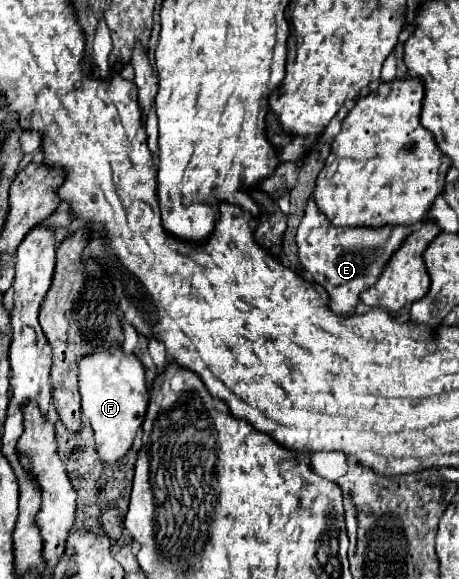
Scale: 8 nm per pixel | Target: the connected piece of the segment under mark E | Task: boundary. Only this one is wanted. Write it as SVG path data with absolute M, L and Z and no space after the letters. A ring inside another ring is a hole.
M310 198L306 216L298 228L296 244L298 244L298 258L306 272L312 274L316 284L322 284L328 292L328 306L336 314L352 314L360 292L374 286L378 276L382 274L384 266L390 262L392 254L400 248L400 244L408 238L414 230L410 228L340 228L334 226L322 212L316 208L316 202Z

